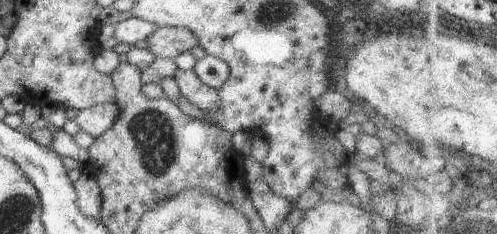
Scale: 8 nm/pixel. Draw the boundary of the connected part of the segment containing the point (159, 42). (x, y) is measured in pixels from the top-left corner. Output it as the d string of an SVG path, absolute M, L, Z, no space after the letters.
M159 27L143 44L156 57L174 59L198 45L197 37L189 29L179 27Z

